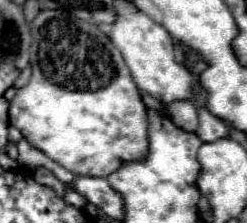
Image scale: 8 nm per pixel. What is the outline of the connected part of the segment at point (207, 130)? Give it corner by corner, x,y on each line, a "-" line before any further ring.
201,108
199,110
199,128
197,128
197,136
203,142
215,142
219,138
227,138
229,136
229,124
225,120
219,120
217,116
213,116
209,110

